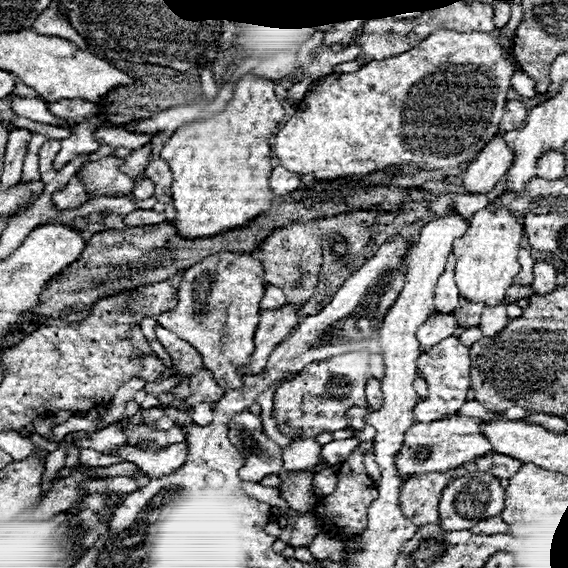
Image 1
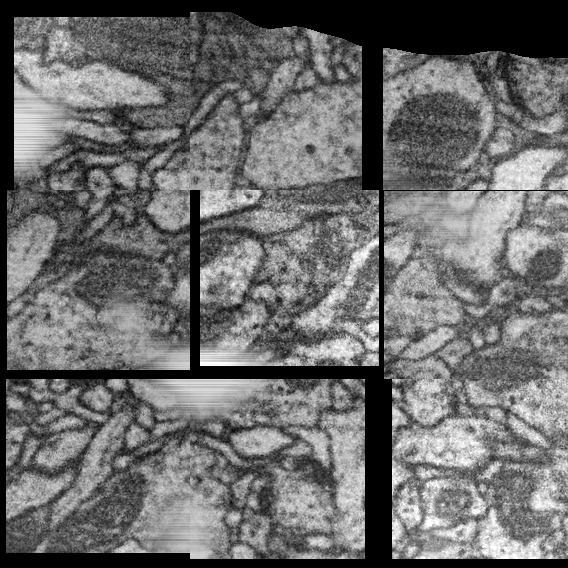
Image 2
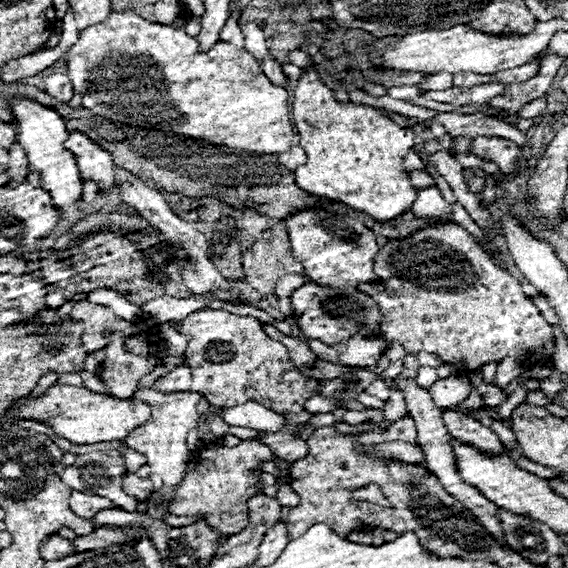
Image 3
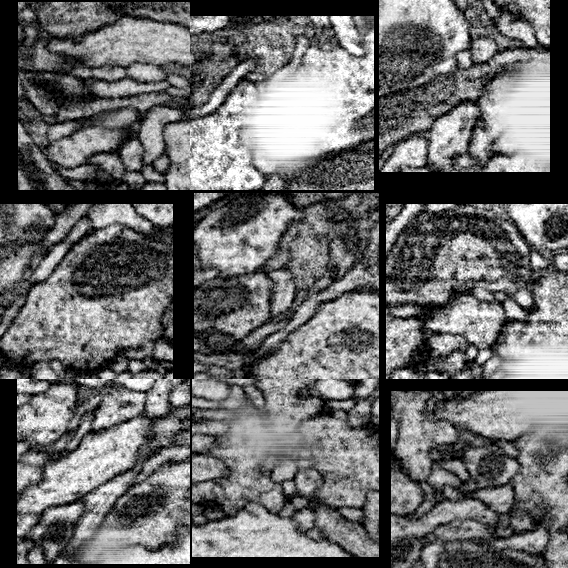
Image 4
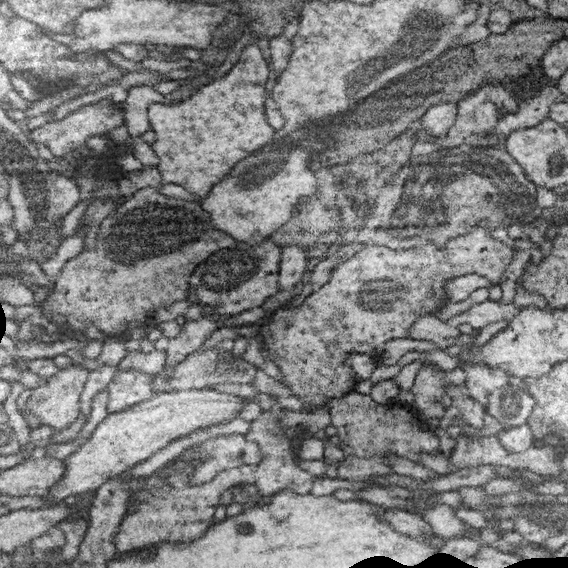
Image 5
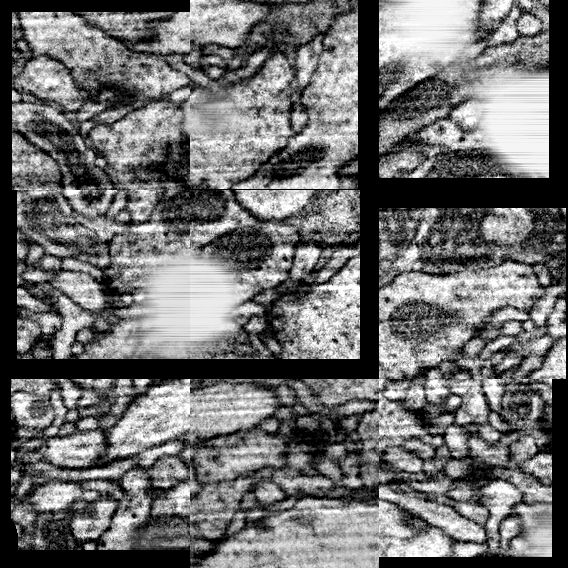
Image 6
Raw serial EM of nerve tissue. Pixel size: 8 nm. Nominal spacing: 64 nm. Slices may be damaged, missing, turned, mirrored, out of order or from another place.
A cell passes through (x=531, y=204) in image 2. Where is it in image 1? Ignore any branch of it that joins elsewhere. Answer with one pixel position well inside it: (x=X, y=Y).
(x=551, y=167)

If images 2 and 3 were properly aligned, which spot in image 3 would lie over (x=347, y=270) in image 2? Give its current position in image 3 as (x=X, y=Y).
(x=209, y=250)

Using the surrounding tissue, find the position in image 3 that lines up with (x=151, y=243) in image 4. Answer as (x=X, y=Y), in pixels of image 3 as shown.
(x=396, y=240)

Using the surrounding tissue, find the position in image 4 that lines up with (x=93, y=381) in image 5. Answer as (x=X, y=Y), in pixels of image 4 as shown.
(x=85, y=391)

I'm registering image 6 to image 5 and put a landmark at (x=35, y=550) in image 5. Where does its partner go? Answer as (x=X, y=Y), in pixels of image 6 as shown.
(x=65, y=519)

